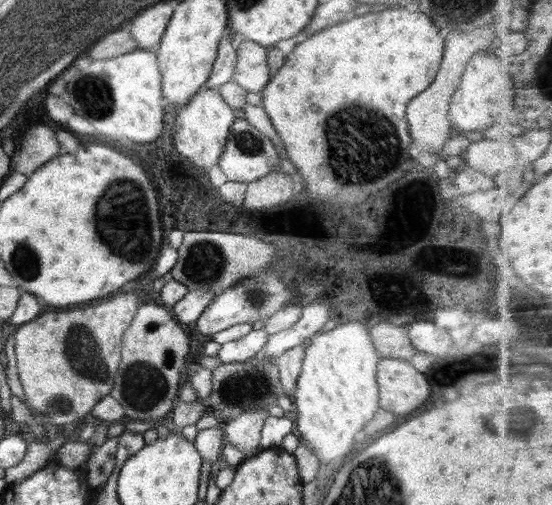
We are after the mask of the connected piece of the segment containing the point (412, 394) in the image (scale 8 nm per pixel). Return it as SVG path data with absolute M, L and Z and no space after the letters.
M380 358L376 381L381 408L397 416L417 410L429 398L429 382L410 361Z

